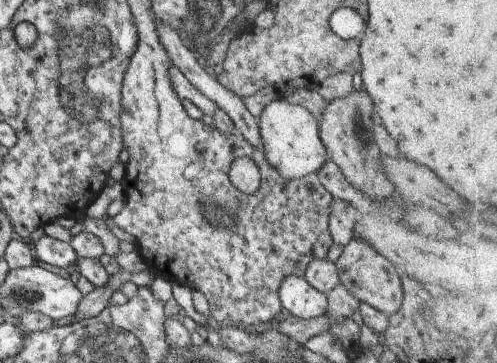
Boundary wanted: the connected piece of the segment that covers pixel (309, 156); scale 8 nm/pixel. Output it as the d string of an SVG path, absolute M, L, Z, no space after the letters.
M279 96L262 110L257 118L264 158L286 180L302 178L316 171L327 161L327 153L318 136L317 122L307 109L291 104Z

